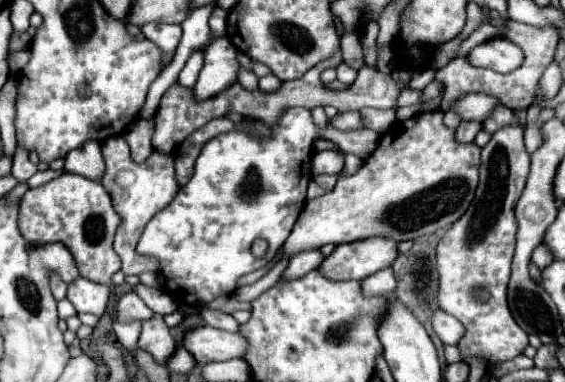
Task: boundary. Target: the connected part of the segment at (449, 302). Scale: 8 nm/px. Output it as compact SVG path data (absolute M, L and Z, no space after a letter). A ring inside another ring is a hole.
M505 127L493 133L491 141L481 151L481 179L475 193L473 205L463 213L463 217L451 225L451 229L441 237L437 245L437 273L439 273L439 291L437 291L437 303L439 307L457 317L463 327L465 335L457 343L459 351L465 357L477 357L487 363L503 363L509 361L525 351L527 333L515 323L511 317L511 311L507 307L507 283L511 273L511 259L515 251L515 233L517 233L517 221L515 221L515 203L521 197L521 191L525 187L529 175L529 153L523 145L523 129L521 127ZM485 289L489 293L487 301L475 301L473 291Z

